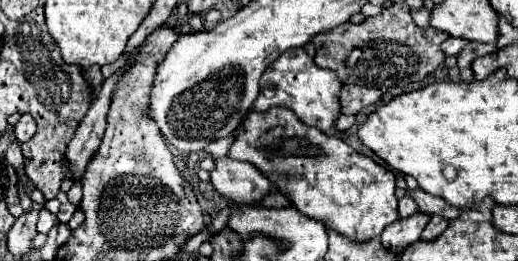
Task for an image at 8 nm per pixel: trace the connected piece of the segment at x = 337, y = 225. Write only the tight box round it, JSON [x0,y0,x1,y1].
[229,107,399,243]

